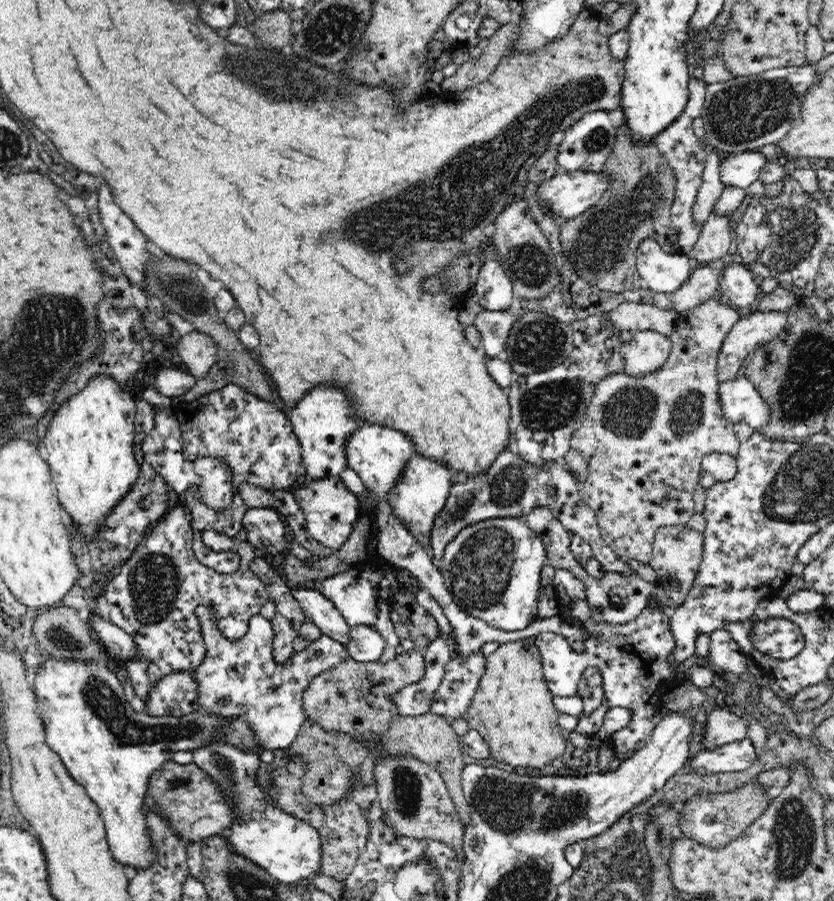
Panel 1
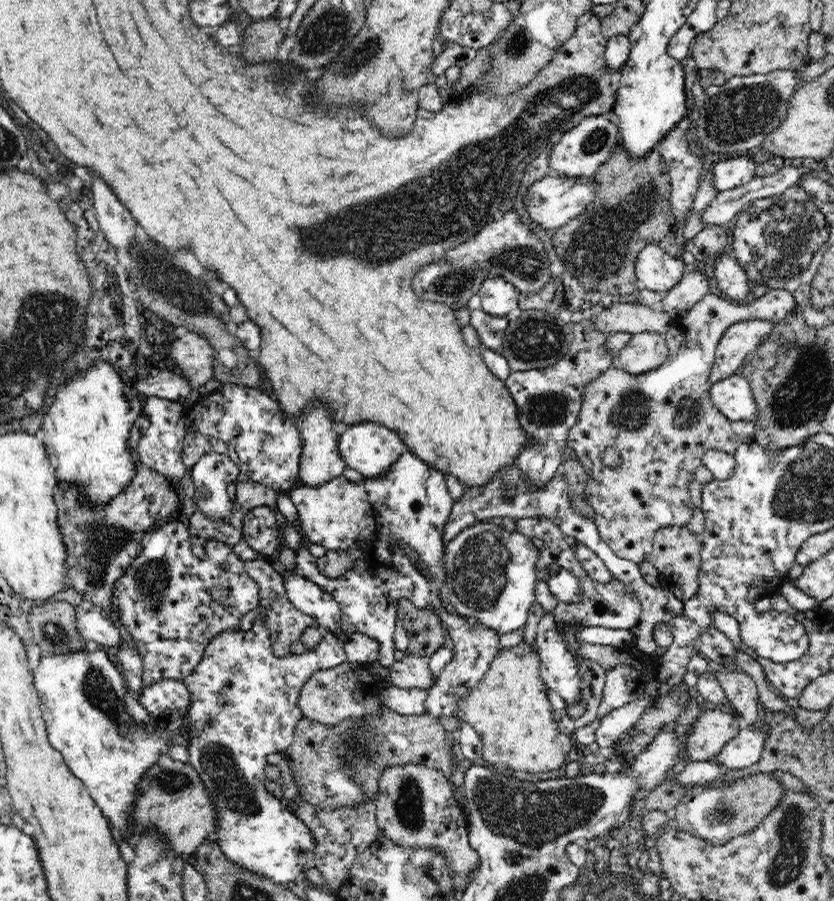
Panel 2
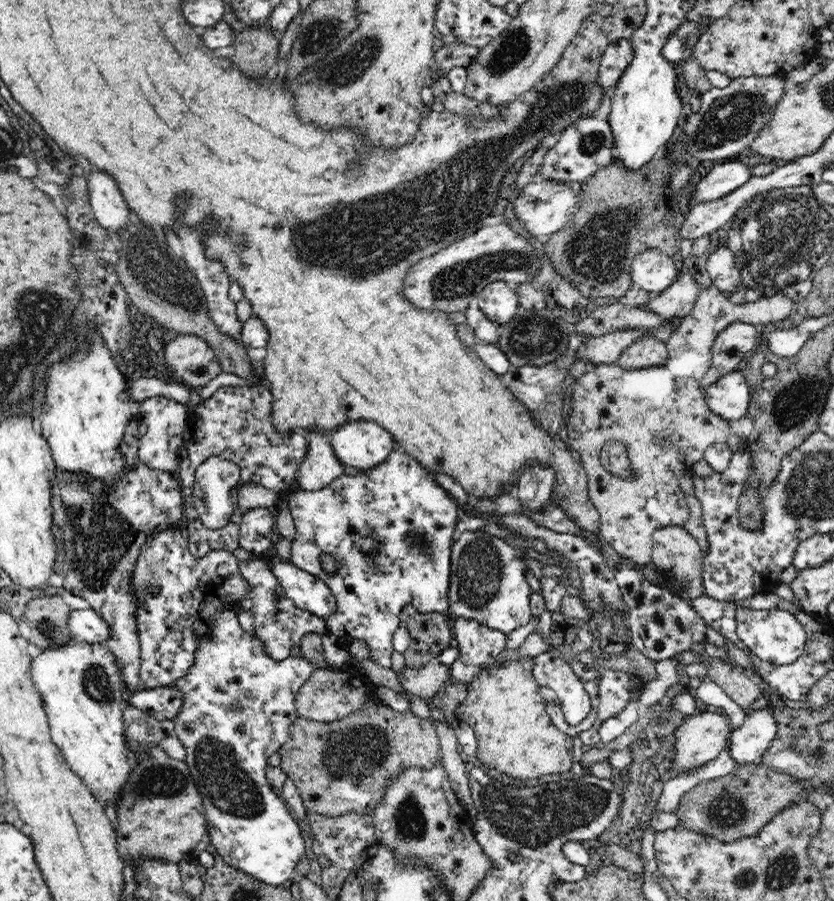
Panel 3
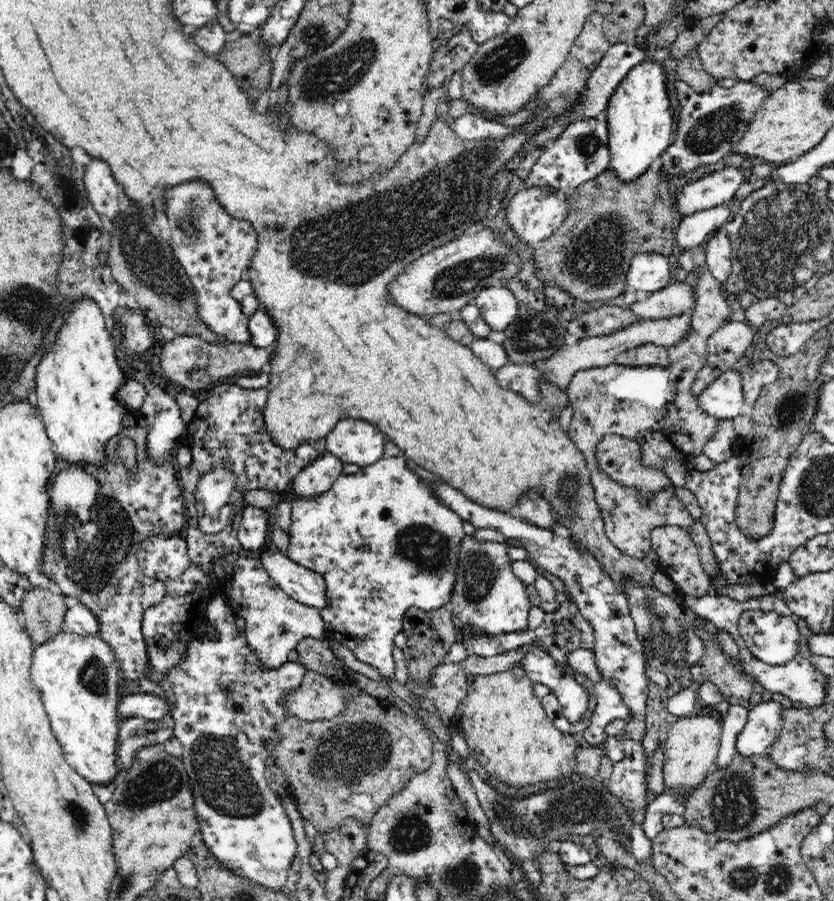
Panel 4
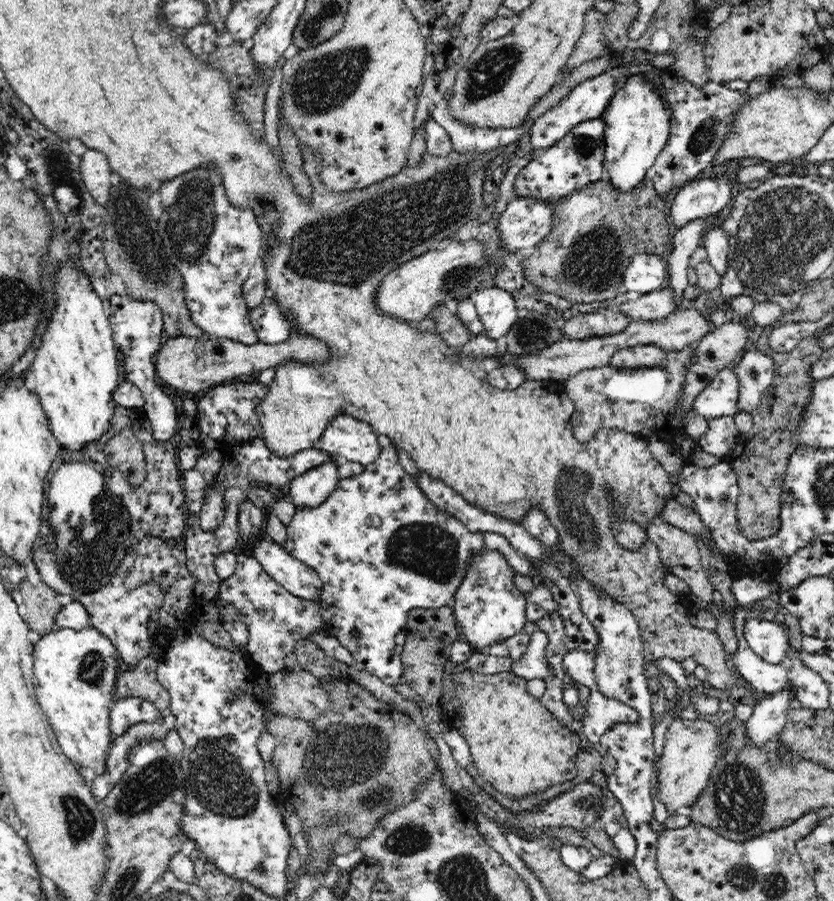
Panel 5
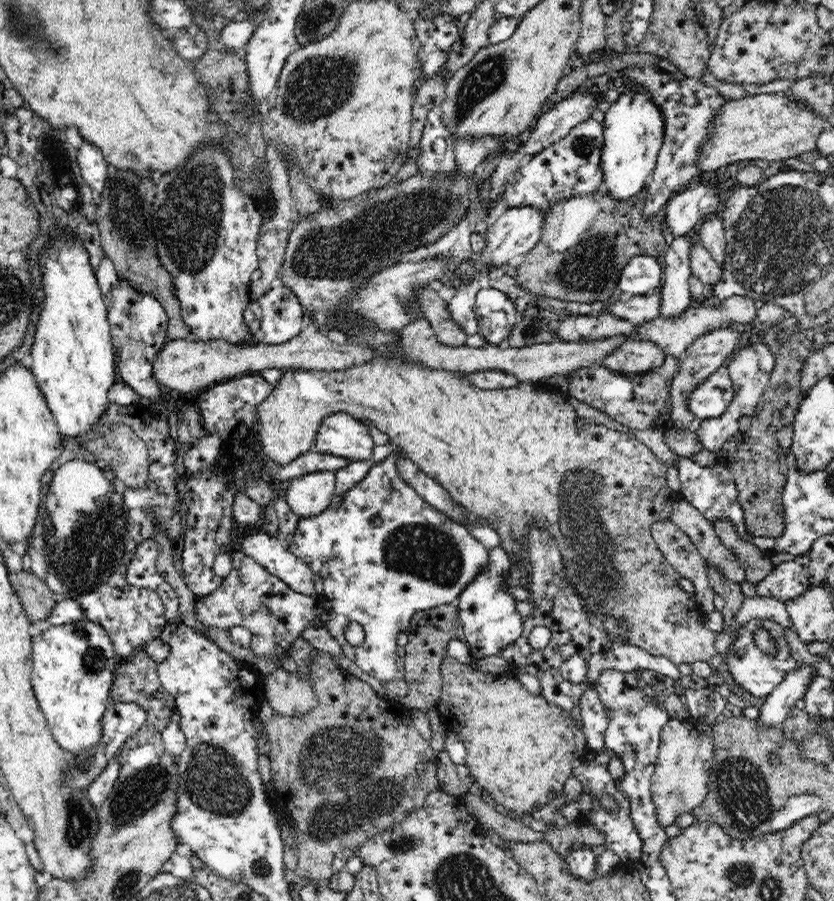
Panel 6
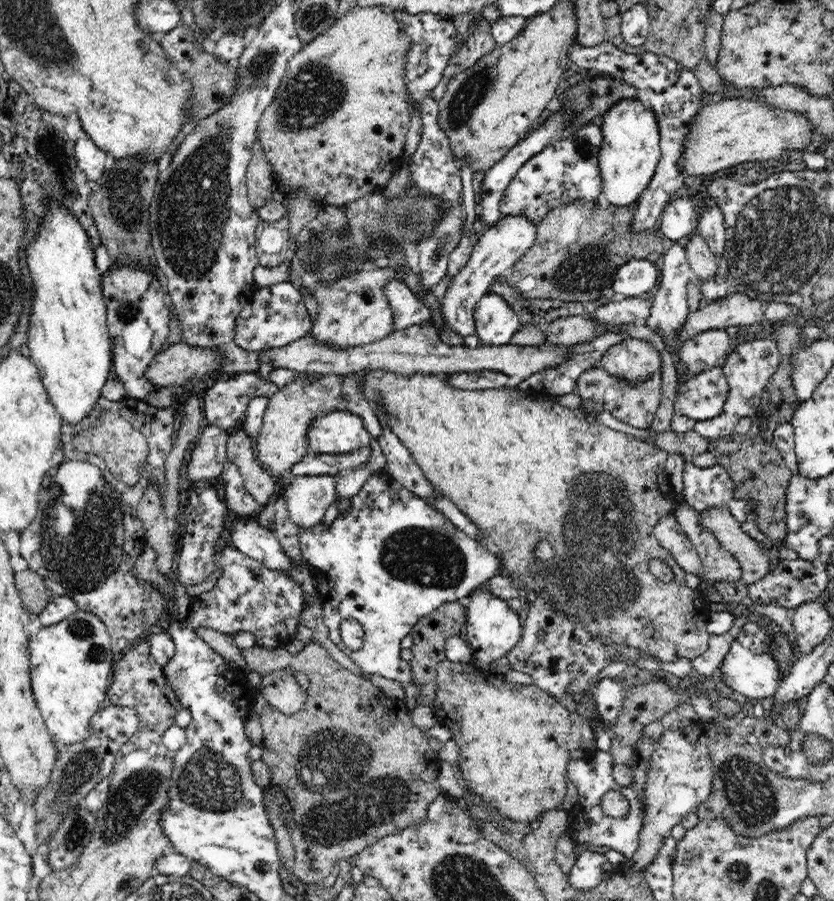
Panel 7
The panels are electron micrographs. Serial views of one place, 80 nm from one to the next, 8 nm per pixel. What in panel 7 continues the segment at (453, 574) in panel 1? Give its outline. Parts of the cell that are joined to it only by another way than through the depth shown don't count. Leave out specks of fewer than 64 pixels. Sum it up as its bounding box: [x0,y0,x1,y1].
[464,584,523,671]

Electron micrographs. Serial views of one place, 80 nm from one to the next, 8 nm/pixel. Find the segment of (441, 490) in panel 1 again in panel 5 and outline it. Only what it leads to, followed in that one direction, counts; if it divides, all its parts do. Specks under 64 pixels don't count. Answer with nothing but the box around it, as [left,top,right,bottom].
[283,434,485,685]

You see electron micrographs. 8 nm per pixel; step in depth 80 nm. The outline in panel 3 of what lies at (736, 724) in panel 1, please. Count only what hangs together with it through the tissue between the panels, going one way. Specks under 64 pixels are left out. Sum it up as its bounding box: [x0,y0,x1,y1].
[672,711,734,777]

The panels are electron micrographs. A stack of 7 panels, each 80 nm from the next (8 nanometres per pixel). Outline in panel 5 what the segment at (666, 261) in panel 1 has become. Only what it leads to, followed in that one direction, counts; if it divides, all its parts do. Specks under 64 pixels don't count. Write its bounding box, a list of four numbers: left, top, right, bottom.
[621,253,667,294]

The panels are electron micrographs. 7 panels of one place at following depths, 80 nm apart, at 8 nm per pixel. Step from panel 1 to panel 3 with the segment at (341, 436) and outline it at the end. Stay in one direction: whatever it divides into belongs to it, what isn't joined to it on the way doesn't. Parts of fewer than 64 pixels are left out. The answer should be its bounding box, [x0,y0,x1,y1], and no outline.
[295,431,345,491]

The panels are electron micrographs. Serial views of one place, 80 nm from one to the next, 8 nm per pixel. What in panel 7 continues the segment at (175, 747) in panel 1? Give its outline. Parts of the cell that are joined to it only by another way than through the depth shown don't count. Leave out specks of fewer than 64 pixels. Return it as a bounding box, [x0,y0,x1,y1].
[28,610,116,746]

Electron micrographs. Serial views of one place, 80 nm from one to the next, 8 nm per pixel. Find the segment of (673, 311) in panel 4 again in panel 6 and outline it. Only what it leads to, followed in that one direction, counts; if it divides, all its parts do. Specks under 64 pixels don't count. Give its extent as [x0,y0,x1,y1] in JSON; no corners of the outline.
[604,293,660,325]

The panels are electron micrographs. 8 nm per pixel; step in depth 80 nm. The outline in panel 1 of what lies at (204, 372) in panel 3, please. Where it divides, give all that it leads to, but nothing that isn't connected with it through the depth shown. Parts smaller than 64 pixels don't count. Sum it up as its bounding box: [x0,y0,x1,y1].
[176,330,217,378]

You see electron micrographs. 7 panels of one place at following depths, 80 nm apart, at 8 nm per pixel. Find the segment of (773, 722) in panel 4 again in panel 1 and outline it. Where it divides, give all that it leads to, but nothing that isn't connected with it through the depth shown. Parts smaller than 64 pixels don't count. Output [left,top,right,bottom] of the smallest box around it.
[684,738,757,773]

